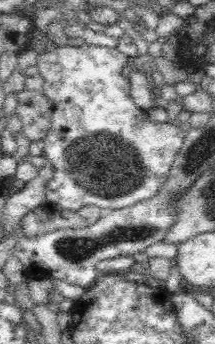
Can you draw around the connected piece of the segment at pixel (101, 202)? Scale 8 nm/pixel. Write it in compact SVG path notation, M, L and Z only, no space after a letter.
M92 43L83 44L81 46L56 46L51 51L41 52L36 58L36 64L39 68L39 74L43 76L42 92L53 102L53 117L51 117L51 125L47 136L43 139L43 153L47 158L47 162L54 168L54 175L49 179L45 189L45 199L50 204L54 204L59 208L77 211L83 205L96 205L101 207L104 212L116 210L119 208L132 206L138 201L152 198L159 193L159 189L167 183L171 167L175 157L181 152L186 133L180 131L176 125L171 123L151 123L147 119L146 110L139 108L134 99L130 96L130 81L128 77L123 76L123 67L129 64L129 57L121 53L116 47L103 47L102 45L93 45Z

